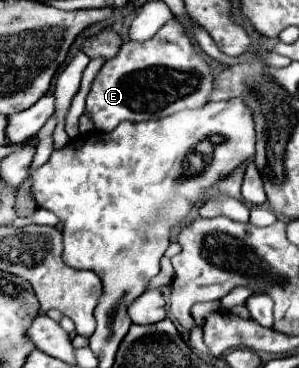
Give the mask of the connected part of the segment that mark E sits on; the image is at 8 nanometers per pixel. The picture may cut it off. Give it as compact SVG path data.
M169 20L155 38L147 42L125 42L119 54L105 62L91 84L87 112L97 130L111 132L123 120L141 122L165 118L169 114L201 108L209 102L213 90L211 64L195 48L179 20Z

